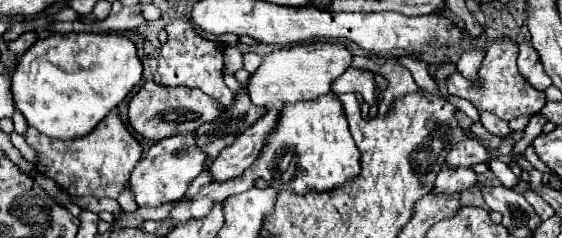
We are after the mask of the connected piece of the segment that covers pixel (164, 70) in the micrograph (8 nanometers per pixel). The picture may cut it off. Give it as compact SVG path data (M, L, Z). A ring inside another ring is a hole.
M183 20L169 22L165 26L165 32L169 34L169 40L161 48L155 80L159 80L164 86L199 88L205 94L215 96L215 100L223 106L229 106L233 102L233 92L223 84L223 48L227 48L229 44L201 36L189 22Z

